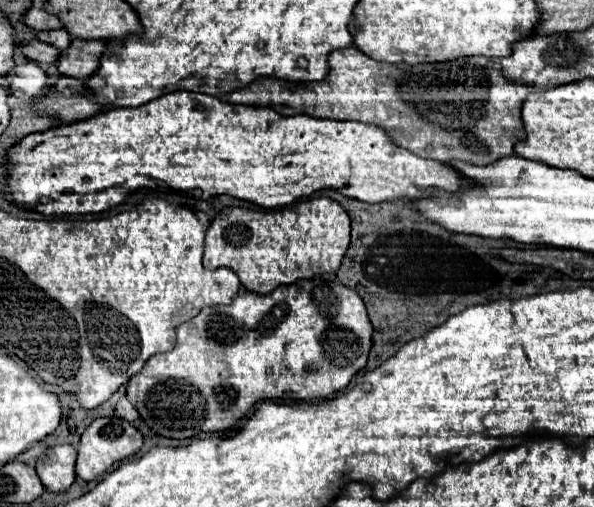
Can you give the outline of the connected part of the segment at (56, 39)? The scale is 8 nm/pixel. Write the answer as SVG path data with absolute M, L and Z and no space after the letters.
M54 29L54 31L40 31L36 33L36 39L42 43L48 43L52 47L58 47L60 51L70 45L70 35L64 29Z

